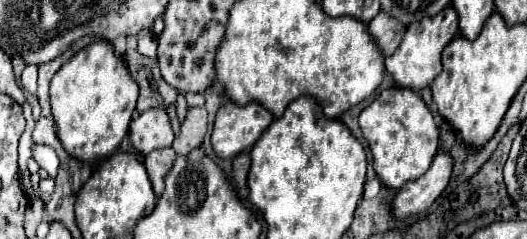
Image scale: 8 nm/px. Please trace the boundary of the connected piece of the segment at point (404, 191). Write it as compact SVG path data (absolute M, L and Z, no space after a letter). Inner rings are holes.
M440 149L434 157L426 175L416 181L406 183L392 201L392 211L396 217L410 217L414 213L426 211L448 187L454 169L454 159L448 151Z

